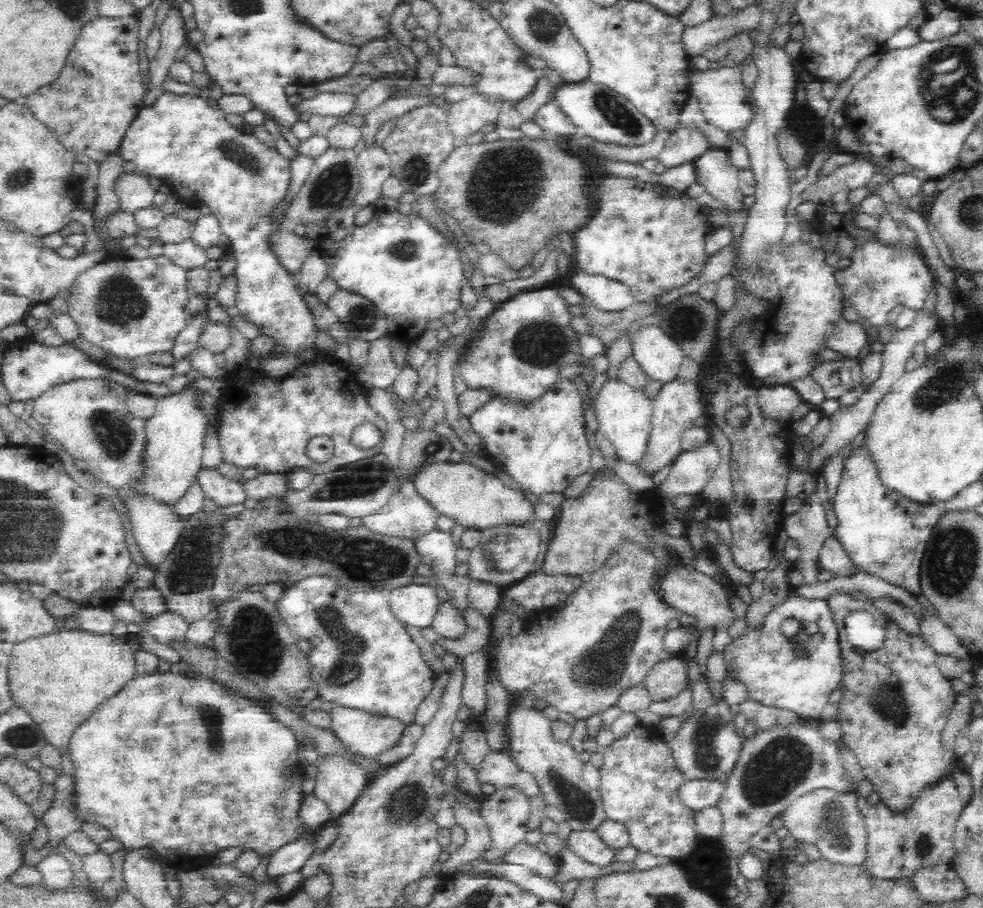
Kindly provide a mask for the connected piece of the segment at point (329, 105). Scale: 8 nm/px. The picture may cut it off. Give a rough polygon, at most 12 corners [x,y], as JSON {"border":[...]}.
{"border":[[323,92],[295,100],[296,112],[340,116],[358,106],[358,93]]}

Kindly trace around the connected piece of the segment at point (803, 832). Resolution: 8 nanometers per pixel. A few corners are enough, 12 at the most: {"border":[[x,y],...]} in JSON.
{"border":[[811,790],[781,818],[825,859],[868,860],[856,792]]}

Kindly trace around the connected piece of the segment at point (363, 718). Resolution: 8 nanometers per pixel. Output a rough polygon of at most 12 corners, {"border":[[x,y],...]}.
{"border":[[332,707],[341,744],[373,760],[409,724],[388,713]]}

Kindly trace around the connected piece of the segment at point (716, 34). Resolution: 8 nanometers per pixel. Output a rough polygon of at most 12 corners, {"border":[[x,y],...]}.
{"border":[[755,3],[734,18],[710,18],[681,30],[688,59],[703,55],[724,35],[753,27]]}

